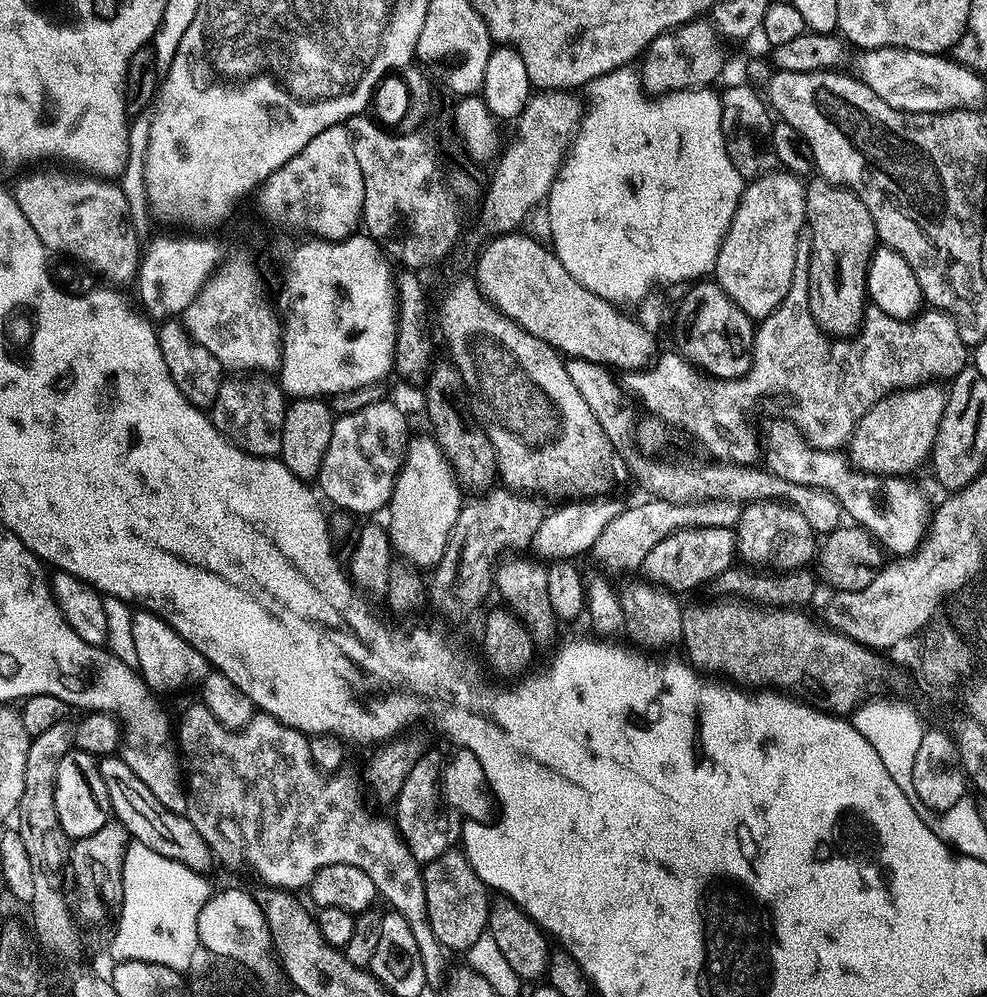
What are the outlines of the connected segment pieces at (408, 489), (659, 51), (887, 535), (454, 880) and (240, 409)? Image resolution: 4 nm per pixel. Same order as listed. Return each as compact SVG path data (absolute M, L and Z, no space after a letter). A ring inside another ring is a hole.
M413 435L408 441L408 454L396 479L396 489L392 492L392 499L388 501L386 509L386 527L388 536L392 539L392 547L397 557L403 558L407 563L416 565L421 570L435 569L444 557L446 542L450 538L450 530L454 530L454 522L458 522L458 514L462 507L462 489L456 482L452 467L442 450L436 445L431 435Z
M704 18L680 24L671 32L663 32L661 36L654 38L642 60L642 83L645 89L652 94L667 94L680 92L683 88L711 85L711 80L718 79L724 68L723 42L725 43L715 23Z
M852 466L844 476L840 476L840 480L844 480L844 484L852 484L852 488L844 488L844 492L848 492L848 500L839 502L843 513L848 518L850 516L855 525L867 529L891 555L913 555L926 534L928 512L924 510L926 502L923 496L909 483L910 480L899 476L870 475Z
M459 847L447 848L438 858L427 861L422 868L426 886L428 917L449 953L464 954L478 938L488 931L490 889L474 874L474 866Z
M256 374L247 378L228 379L221 383L218 398L210 409L213 426L231 444L238 446L250 456L279 457L282 450L282 422L286 407L283 387L275 379L261 378Z

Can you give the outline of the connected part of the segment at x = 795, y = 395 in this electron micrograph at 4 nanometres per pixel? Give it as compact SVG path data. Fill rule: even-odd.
M805 230L798 234L798 254L794 258L794 278L790 282L790 290L786 290L786 298L782 298L779 306L766 319L759 321L752 337L752 365L747 374L744 375L744 384L732 384L732 388L728 388L728 392L732 392L732 396L736 396L736 404L740 404L740 396L748 396L748 400L752 400L752 404L756 404L756 408L764 408L762 417L779 418L781 421L791 424L795 431L800 432L804 436L810 446L821 448L822 450L840 450L847 445L848 440L852 437L852 431L856 429L856 423L882 397L888 396L891 392L901 392L903 388L916 388L920 384L951 381L952 377L960 373L962 369L969 367L970 348L969 345L962 342L962 338L958 334L958 326L952 321L952 317L939 310L921 311L915 320L895 320L882 310L872 306L867 309L864 322L860 325L858 334L853 335L851 338L833 338L829 336L828 333L820 329L816 317L813 316L810 310L810 302L808 301L808 267L811 261L812 234Z

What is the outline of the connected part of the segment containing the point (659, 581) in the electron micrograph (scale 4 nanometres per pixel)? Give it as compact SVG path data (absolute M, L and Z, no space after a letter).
M731 528L678 530L670 534L670 538L662 538L662 542L658 542L658 546L646 554L642 572L648 575L645 577L651 583L666 588L673 594L681 594L691 588L703 589L714 578L718 578L718 574L733 567L737 556L736 533Z

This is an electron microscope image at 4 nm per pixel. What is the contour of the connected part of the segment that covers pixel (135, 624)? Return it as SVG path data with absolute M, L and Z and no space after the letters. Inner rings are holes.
M136 610L131 613L132 618L132 646L131 655L136 655L134 659L135 667L138 669L141 678L148 684L149 688L157 694L163 692L180 692L183 688L195 689L206 678L206 674L210 671L210 665L207 658L194 650L194 646L190 646L190 642L186 642L186 638L182 638L182 634L178 634L161 616L155 616L154 613L147 610Z

